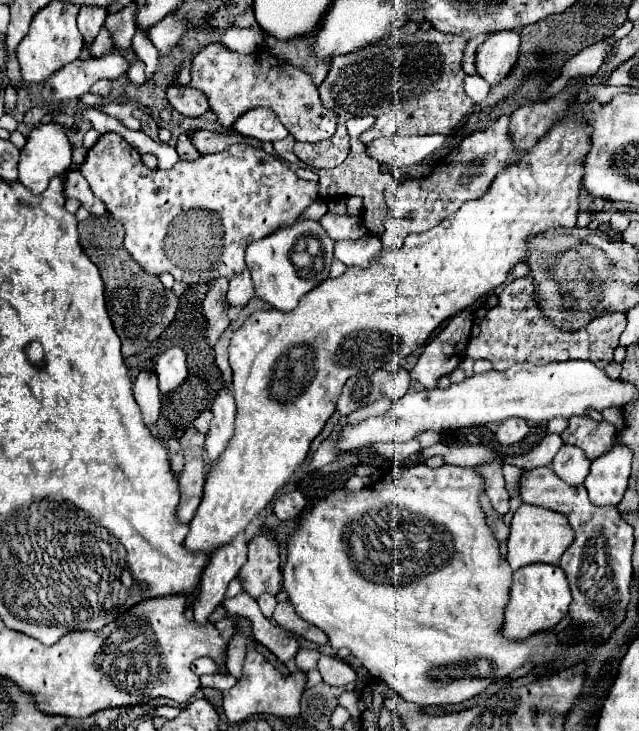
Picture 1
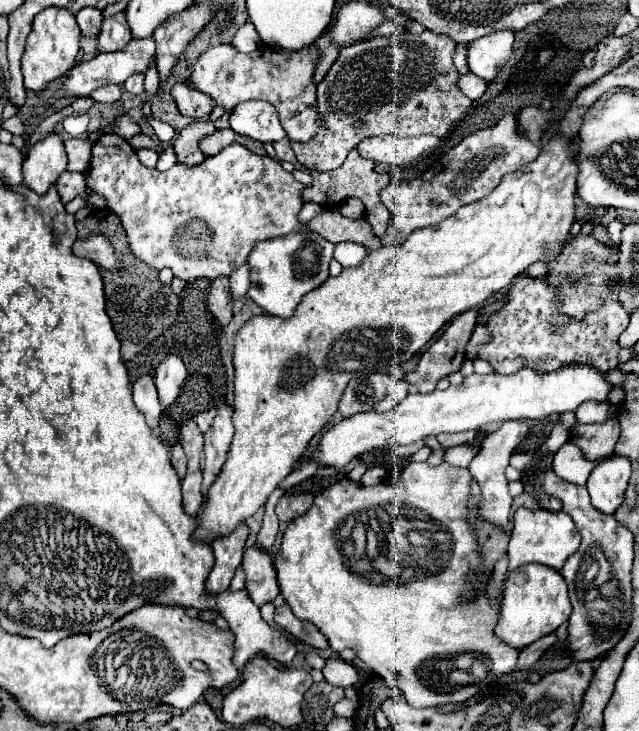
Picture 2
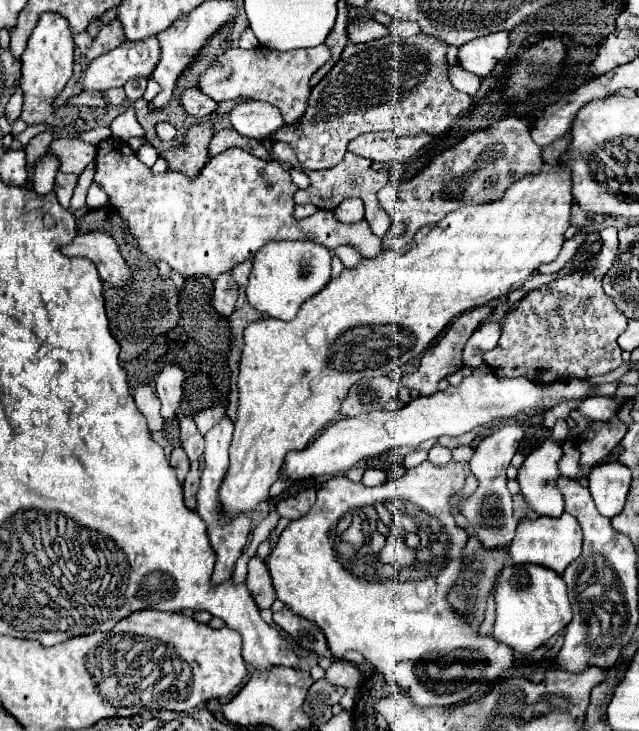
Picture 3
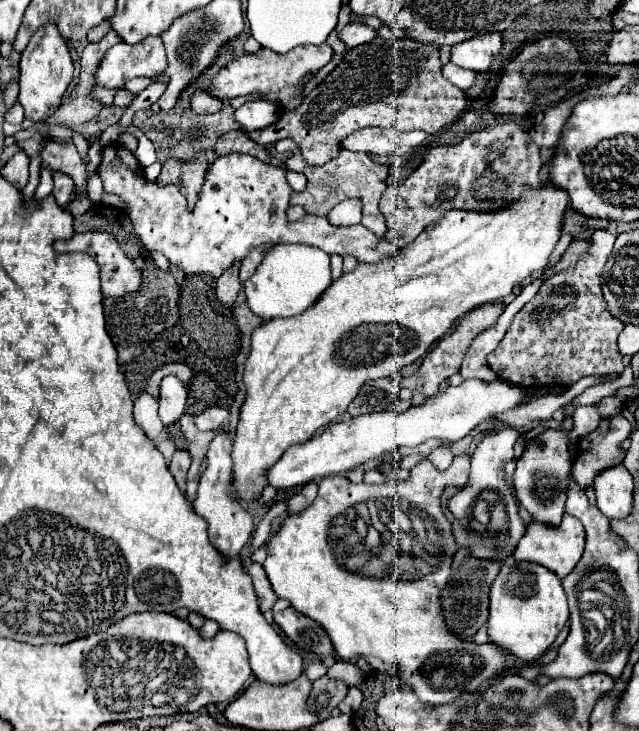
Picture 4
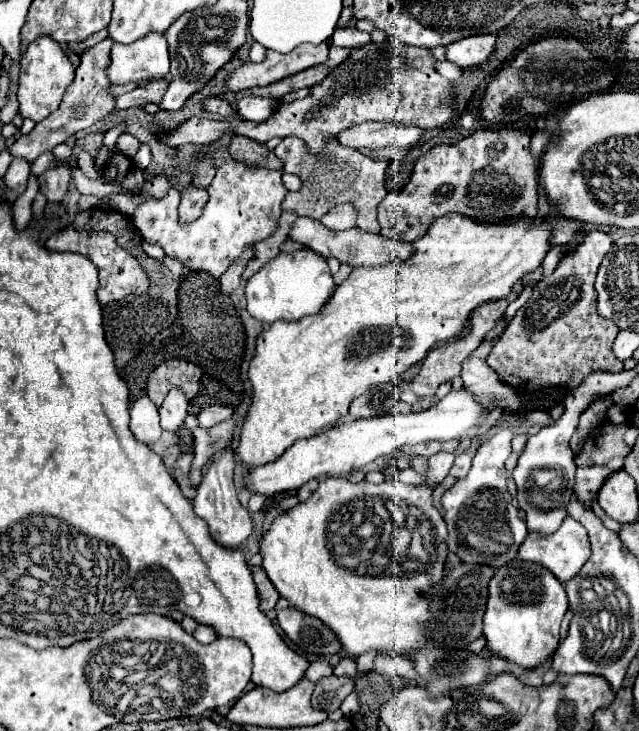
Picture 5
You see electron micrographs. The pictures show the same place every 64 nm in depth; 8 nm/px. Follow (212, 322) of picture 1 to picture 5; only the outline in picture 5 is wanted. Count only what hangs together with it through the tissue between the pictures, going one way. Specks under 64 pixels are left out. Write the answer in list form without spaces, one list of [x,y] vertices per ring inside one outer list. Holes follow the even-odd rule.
[[[246,248],[244,254],[240,258],[236,258],[232,262],[232,266],[220,276],[220,290],[222,290],[222,294],[230,294],[240,284],[240,276],[242,276],[250,256],[252,256],[252,248]]]

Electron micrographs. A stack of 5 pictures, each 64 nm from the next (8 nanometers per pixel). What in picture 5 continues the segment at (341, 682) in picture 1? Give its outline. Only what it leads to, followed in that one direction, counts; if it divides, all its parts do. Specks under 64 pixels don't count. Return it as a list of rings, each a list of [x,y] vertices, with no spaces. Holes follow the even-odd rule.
[[[354,658],[340,660],[340,664],[334,668],[334,674],[336,676],[350,676],[350,678],[354,678],[356,676],[356,660]]]

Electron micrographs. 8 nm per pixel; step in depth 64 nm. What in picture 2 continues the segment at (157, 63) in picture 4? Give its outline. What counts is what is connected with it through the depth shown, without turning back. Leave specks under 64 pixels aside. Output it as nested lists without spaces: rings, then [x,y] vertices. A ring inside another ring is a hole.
[[[152,38],[146,40],[130,40],[126,48],[108,52],[108,54],[98,54],[96,58],[82,62],[74,66],[68,76],[64,78],[64,88],[70,96],[90,96],[96,88],[102,88],[106,84],[124,84],[132,74],[144,74],[148,66],[152,64],[156,56],[156,44]]]

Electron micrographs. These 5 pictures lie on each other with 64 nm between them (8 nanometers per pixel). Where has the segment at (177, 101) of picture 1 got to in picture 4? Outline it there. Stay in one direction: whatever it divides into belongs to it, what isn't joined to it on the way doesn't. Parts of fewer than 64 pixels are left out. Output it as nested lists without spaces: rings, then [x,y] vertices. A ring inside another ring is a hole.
[[[198,92],[192,96],[192,110],[198,114],[214,114],[220,112],[220,108],[222,108],[222,100],[208,96],[208,92]]]

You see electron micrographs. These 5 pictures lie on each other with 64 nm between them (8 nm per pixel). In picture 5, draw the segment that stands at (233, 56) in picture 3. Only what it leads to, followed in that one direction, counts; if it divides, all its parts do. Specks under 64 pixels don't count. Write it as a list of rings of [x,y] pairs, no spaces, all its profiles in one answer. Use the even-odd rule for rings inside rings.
[[[322,42],[318,46],[312,44],[302,44],[290,54],[276,54],[276,52],[266,52],[266,60],[260,64],[248,62],[240,66],[228,80],[226,86],[232,92],[240,92],[246,88],[254,86],[266,86],[270,82],[278,82],[286,76],[298,74],[304,68],[312,68],[318,64],[324,64],[328,60],[328,42]]]

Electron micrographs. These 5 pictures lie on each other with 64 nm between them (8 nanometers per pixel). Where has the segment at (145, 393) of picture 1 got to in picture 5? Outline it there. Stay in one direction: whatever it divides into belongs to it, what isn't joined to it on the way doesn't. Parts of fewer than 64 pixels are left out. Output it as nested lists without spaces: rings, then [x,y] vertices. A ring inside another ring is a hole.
[[[142,396],[132,404],[132,408],[130,408],[130,430],[138,442],[144,442],[148,446],[158,442],[158,438],[162,434],[158,408],[148,396]]]

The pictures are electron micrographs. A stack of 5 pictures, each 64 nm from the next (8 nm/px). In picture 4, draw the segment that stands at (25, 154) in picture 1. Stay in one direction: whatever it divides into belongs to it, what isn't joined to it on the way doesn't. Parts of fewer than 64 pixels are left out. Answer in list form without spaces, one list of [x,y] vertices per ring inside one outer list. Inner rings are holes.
[[[42,168],[42,172],[40,172],[40,186],[36,188],[36,194],[34,194],[36,202],[44,200],[50,192],[52,192],[52,172],[48,168]]]

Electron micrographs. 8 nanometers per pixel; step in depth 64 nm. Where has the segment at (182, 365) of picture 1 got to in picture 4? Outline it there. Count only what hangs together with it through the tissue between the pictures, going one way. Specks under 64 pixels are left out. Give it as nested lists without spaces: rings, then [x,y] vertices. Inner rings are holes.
[[[166,376],[160,386],[160,420],[164,426],[170,426],[182,418],[186,400],[186,386],[176,376]]]

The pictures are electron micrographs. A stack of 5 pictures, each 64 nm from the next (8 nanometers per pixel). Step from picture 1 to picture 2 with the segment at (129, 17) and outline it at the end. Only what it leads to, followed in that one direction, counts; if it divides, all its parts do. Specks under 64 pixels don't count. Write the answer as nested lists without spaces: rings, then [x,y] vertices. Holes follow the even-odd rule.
[[[124,12],[116,14],[114,18],[106,18],[102,30],[98,34],[98,52],[114,52],[124,48],[132,40],[128,24],[124,20]]]

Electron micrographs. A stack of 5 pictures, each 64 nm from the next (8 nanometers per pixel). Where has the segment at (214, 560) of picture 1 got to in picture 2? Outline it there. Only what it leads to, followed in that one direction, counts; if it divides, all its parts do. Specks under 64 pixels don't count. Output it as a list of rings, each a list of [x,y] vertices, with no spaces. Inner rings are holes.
[[[242,524],[228,536],[220,536],[212,540],[212,550],[216,556],[214,568],[206,580],[206,588],[212,594],[220,594],[230,586],[230,580],[234,576],[234,570],[242,564],[244,556],[244,544],[248,536],[248,526]]]

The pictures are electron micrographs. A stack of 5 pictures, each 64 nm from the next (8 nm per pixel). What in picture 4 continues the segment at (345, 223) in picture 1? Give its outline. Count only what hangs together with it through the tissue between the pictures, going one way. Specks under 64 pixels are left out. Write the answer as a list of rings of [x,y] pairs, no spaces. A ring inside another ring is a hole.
[[[112,144],[104,148],[102,152],[102,164],[98,168],[98,174],[104,182],[104,190],[110,194],[120,196],[126,202],[126,214],[134,224],[134,232],[138,234],[140,242],[144,244],[146,250],[160,250],[164,256],[170,260],[170,264],[178,266],[186,274],[212,274],[218,278],[226,268],[230,268],[234,262],[244,260],[248,252],[264,242],[278,242],[282,240],[284,244],[306,244],[324,250],[326,254],[338,254],[338,256],[354,256],[358,262],[366,264],[376,264],[388,256],[398,256],[400,248],[392,246],[386,238],[376,238],[368,228],[362,224],[356,226],[346,226],[338,228],[328,224],[324,216],[307,214],[298,222],[288,222],[286,220],[286,198],[290,198],[290,186],[286,182],[286,170],[278,166],[270,166],[260,162],[258,158],[252,158],[248,154],[228,154],[218,158],[210,168],[206,182],[202,186],[202,194],[196,202],[196,210],[188,212],[186,210],[186,196],[180,192],[176,184],[168,184],[160,188],[156,182],[148,182],[142,174],[142,168],[138,160],[134,158],[132,152],[128,152],[128,164],[120,158],[120,146]]]

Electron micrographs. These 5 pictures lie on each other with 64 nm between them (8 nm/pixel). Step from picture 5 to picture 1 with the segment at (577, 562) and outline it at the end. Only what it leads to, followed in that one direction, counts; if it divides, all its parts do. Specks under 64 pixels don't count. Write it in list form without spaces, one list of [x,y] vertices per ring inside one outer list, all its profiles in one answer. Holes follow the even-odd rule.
[[[522,504],[512,518],[510,526],[510,538],[508,538],[508,564],[512,570],[518,570],[526,564],[558,564],[560,556],[568,550],[568,546],[574,540],[574,532],[568,526],[568,520],[554,510]]]

